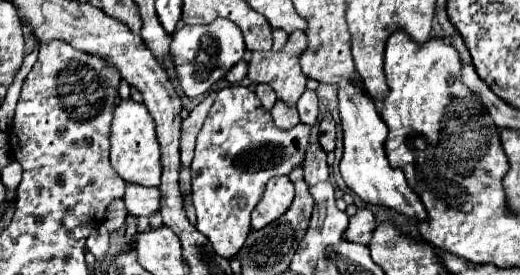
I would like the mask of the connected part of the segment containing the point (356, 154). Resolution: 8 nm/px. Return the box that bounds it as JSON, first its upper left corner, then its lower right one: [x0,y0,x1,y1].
[339,84,427,222]

